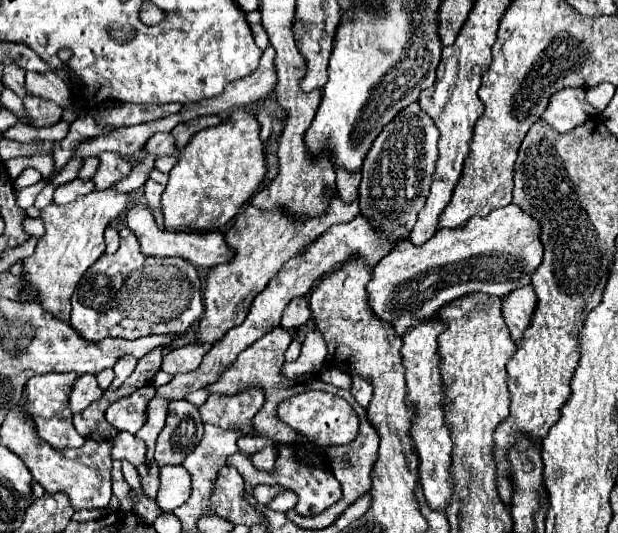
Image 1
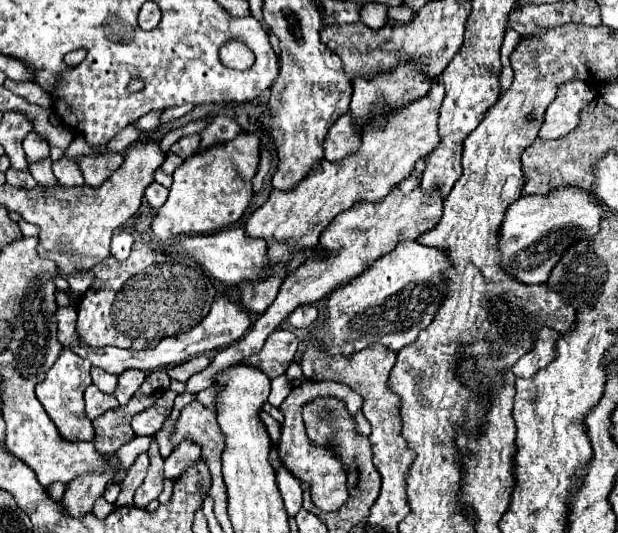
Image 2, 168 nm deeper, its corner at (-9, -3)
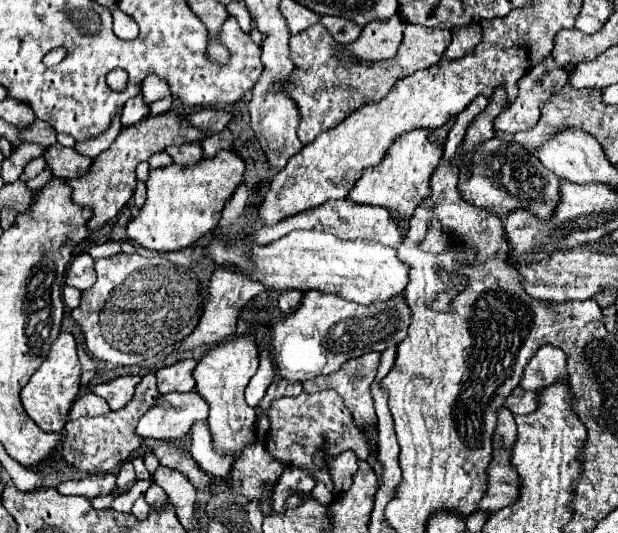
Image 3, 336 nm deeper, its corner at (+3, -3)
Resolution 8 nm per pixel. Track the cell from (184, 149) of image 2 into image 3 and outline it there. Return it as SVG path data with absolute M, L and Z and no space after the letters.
M188 143L188 145L180 145L180 147L168 147L166 153L178 165L196 165L204 157L200 143Z

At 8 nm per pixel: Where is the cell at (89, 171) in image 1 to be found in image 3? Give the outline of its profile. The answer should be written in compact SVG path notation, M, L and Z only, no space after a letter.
M44 169L36 179L26 181L26 187L28 187L28 191L40 191L50 179L52 179L52 175L48 175L48 169Z

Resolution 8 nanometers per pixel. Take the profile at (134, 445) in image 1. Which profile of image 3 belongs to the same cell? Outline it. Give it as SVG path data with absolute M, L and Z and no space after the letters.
M128 461L128 463L122 463L122 467L120 467L120 471L118 471L118 487L124 489L126 483L132 481L134 477L136 477L136 475L134 475L134 467L132 467L132 463L130 463L130 461Z

